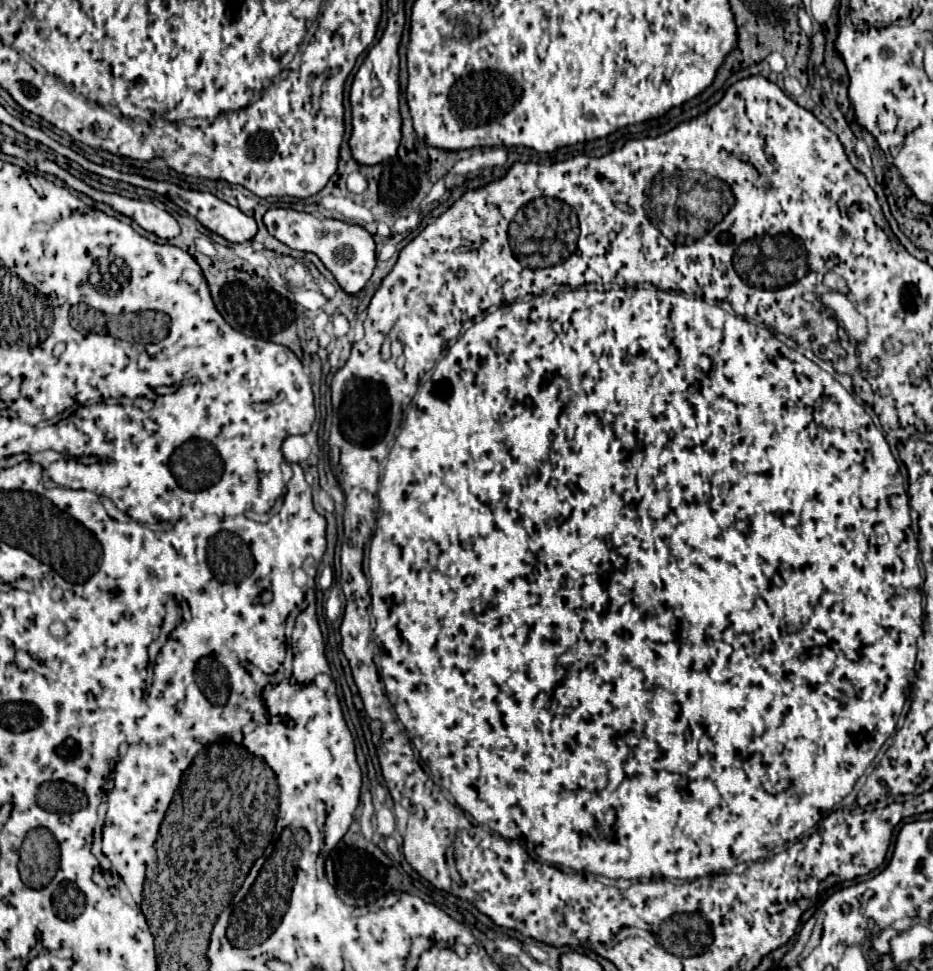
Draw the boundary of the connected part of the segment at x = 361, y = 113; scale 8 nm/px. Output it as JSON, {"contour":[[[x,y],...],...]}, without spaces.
{"contour":[[[404,5],[388,17],[382,39],[368,51],[366,61],[358,69],[350,89],[350,107],[352,107],[352,135],[350,135],[350,153],[358,165],[378,165],[396,155],[400,145],[400,111],[398,111],[398,45],[404,29]]]}

